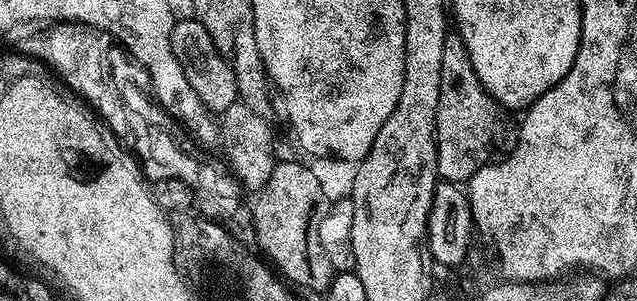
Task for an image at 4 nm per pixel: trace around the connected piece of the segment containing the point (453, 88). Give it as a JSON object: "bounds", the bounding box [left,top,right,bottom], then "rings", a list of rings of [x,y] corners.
{"bounds":[435,35,499,183],"rings":[[[456,35],[446,36],[443,43],[443,67],[439,71],[439,107],[437,108],[437,118],[435,119],[435,127],[437,128],[437,175],[440,180],[468,183],[475,175],[475,171],[479,171],[482,165],[490,160],[489,148],[493,145],[493,132],[497,129],[497,113],[499,114],[499,106],[494,101],[493,96],[483,87],[483,83],[479,83],[479,75],[475,75],[475,67],[471,67],[471,59],[467,55],[465,44]]]}

